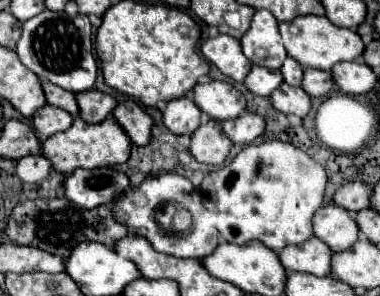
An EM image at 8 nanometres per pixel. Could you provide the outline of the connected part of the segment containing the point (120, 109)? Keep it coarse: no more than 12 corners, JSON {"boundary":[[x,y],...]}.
{"boundary":[[133,99],[111,115],[131,139],[147,145],[153,119]]}

